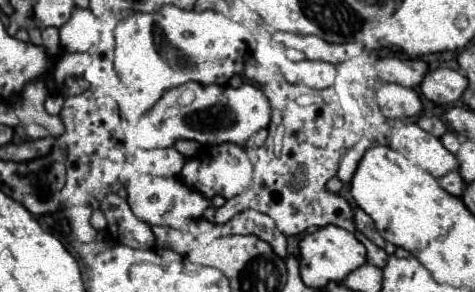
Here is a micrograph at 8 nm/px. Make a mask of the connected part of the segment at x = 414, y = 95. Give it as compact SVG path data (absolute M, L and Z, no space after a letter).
M382 84L378 88L378 106L386 118L408 118L422 110L418 92L400 84Z

